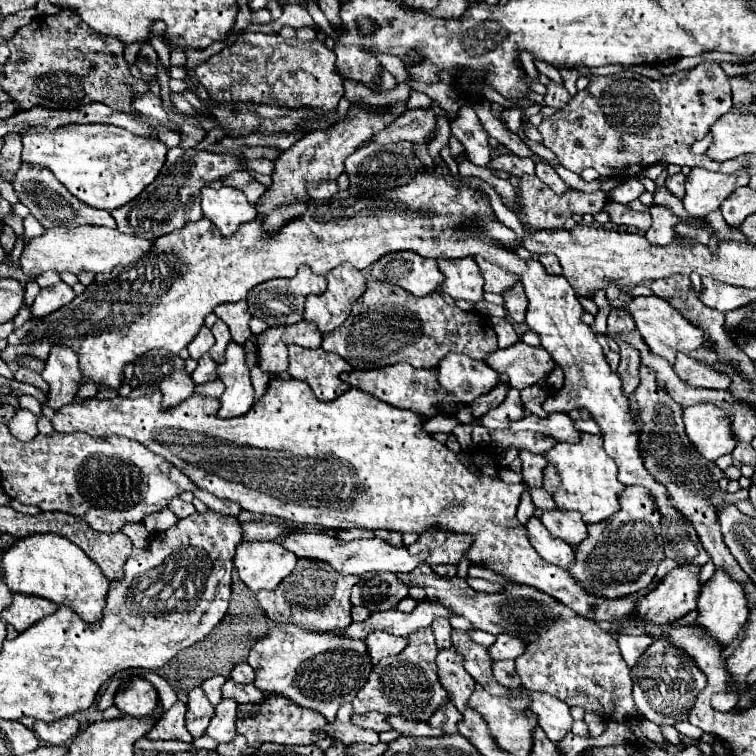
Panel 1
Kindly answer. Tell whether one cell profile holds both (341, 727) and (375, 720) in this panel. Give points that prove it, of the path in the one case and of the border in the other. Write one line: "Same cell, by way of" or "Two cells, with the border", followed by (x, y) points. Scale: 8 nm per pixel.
Two cells, with the border (353, 713), (351, 721), (358, 728), (371, 729), (371, 731), (379, 733)

